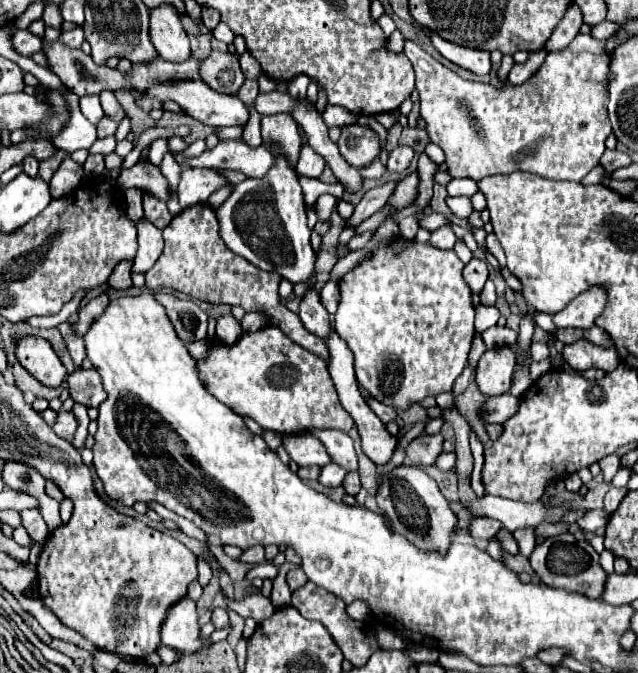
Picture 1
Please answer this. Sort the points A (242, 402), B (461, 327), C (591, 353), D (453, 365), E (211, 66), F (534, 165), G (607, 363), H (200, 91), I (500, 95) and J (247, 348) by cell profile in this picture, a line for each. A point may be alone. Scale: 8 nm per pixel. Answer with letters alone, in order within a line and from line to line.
A J
B D
C G
E
F I
H

